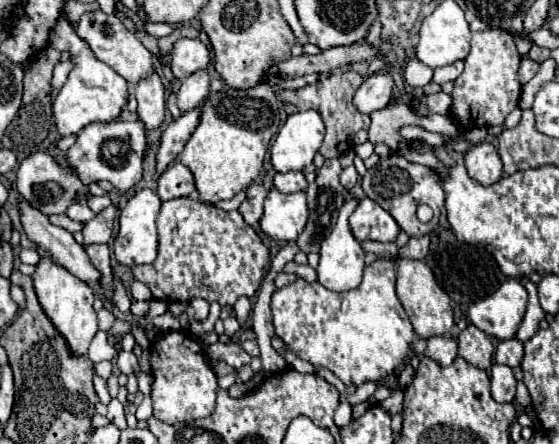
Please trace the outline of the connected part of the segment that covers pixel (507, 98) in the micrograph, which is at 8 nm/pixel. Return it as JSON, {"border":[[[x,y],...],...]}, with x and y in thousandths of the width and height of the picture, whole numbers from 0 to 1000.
{"border":[[[869,65],[844,79],[844,110],[830,133],[830,160],[816,178],[809,205],[809,259],[823,286],[869,286],[902,282],[905,259],[927,241],[930,223],[930,178],[927,142],[930,119],[919,101],[919,79],[905,65]]]}

